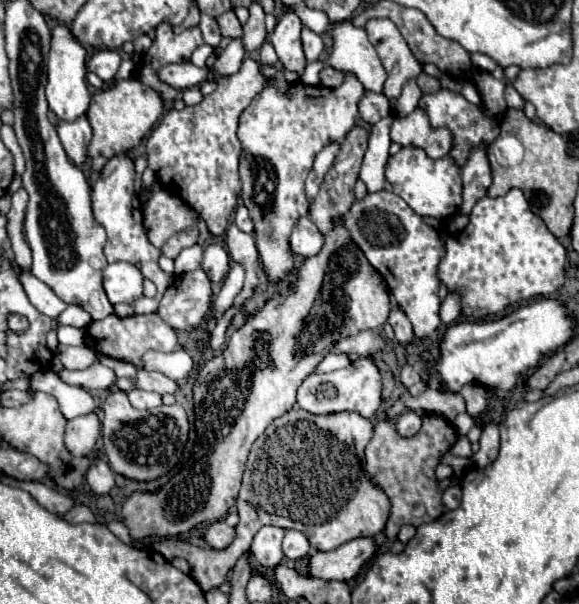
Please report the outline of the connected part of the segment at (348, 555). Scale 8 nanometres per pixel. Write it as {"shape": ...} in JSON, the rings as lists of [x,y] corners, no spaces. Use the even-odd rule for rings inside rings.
{"shape":[[[356,538],[332,552],[312,552],[308,574],[322,580],[350,580],[374,554],[374,538]]]}

